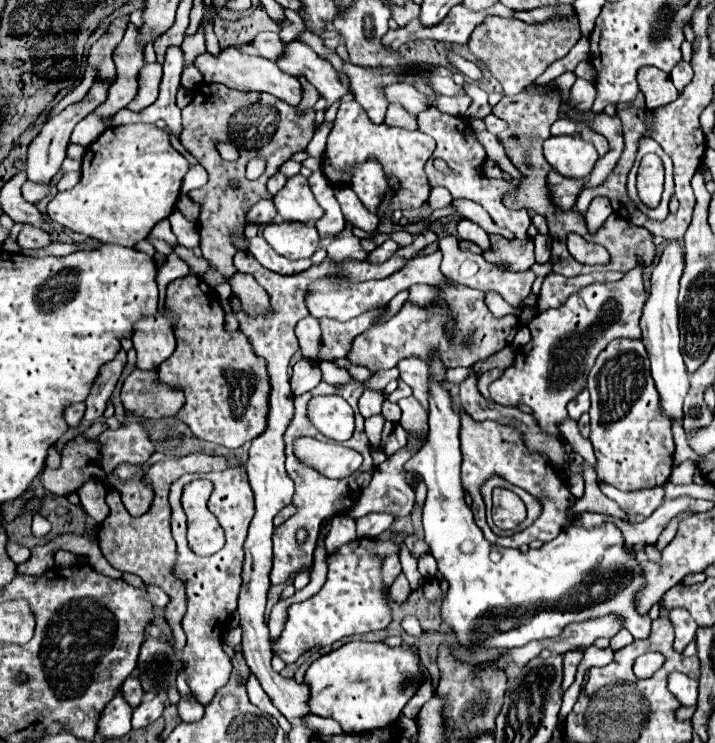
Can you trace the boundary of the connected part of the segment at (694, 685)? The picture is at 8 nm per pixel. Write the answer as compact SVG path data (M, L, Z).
M672 672L668 676L668 690L684 704L684 706L694 706L698 698L698 680L688 678L686 674Z

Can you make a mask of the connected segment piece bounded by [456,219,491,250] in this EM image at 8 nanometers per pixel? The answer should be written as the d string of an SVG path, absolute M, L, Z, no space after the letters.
M463 219L457 224L456 229L462 239L476 243L483 250L491 249L487 233L476 223Z

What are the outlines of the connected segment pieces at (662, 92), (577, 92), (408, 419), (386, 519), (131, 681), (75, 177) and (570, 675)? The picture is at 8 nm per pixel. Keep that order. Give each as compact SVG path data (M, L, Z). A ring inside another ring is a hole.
M642 68L638 72L638 84L646 98L646 108L654 110L664 104L670 104L678 98L678 92L670 80L670 76L658 68Z
M578 78L572 86L572 94L570 94L570 104L578 106L578 108L584 108L584 110L590 110L592 104L596 100L596 86L588 80L582 80Z
M408 396L408 398L402 398L400 402L400 408L402 408L402 418L400 418L400 424L406 428L406 432L418 436L422 442L422 436L428 432L428 412L422 408L422 404L414 398L414 396Z
M378 512L366 514L356 520L358 536L380 536L382 532L386 532L390 528L392 520L394 520L394 516L390 516L390 514L378 514Z
M130 676L130 678L122 684L122 692L124 692L124 696L126 696L126 700L128 700L128 704L130 704L132 708L136 708L136 706L142 702L144 688L142 688L142 684L140 684L138 678Z
M66 172L66 174L60 178L60 182L56 184L56 188L58 188L58 190L70 190L74 184L78 184L78 180L80 180L80 172Z
M566 652L564 654L564 682L562 682L562 690L568 690L568 686L574 682L574 674L576 668L582 660L582 652Z

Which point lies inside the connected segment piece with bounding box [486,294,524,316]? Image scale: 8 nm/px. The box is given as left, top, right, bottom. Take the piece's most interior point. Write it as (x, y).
(498, 307)

